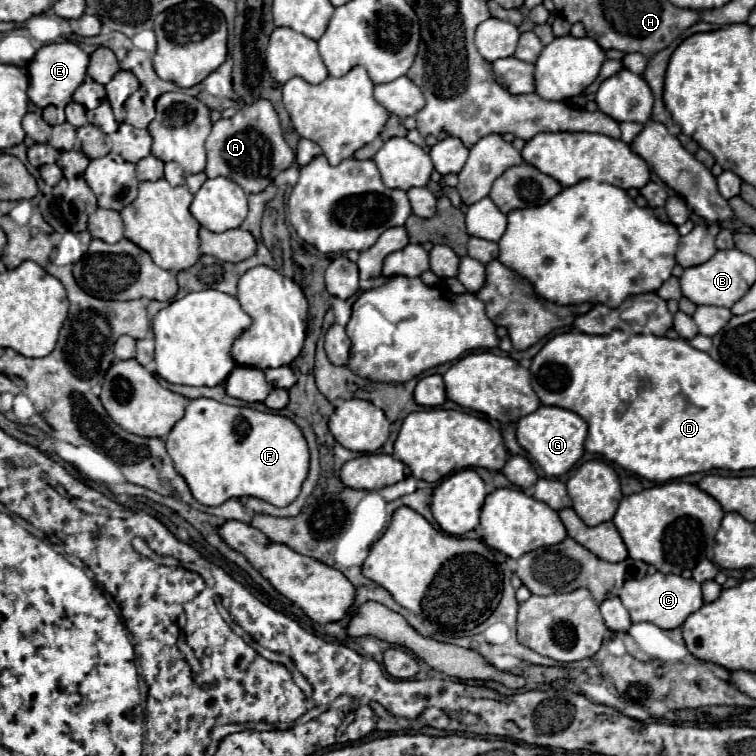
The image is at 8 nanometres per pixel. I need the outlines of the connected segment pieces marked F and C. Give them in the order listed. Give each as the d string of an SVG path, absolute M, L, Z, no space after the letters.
M210 398L190 400L186 414L170 430L166 438L166 452L174 462L176 472L190 486L192 496L204 506L220 506L230 498L254 496L274 506L290 504L306 480L308 474L308 444L300 428L286 416L268 414L250 406L228 406Z
M656 572L652 576L644 576L642 580L626 580L624 586L616 592L618 598L622 600L624 608L630 614L632 622L650 622L656 624L658 628L664 630L672 630L684 624L684 620L702 608L704 600L702 600L702 592L700 592L700 584L696 580L686 580L682 576L674 576L674 574L662 574Z

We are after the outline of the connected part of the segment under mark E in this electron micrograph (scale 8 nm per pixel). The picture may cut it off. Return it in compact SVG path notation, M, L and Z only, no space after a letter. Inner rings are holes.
M62 42L62 44L44 44L36 56L32 58L28 66L28 76L30 76L30 86L28 86L28 98L38 106L62 106L74 90L84 82L86 76L86 66L88 66L88 54L76 46L74 42Z

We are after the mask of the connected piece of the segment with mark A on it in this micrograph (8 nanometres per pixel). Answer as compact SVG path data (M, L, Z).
M258 100L250 106L242 106L232 118L220 118L206 140L206 176L224 176L234 180L246 194L262 192L282 170L294 162L294 152L286 144L280 128L280 120L274 106L268 100Z

